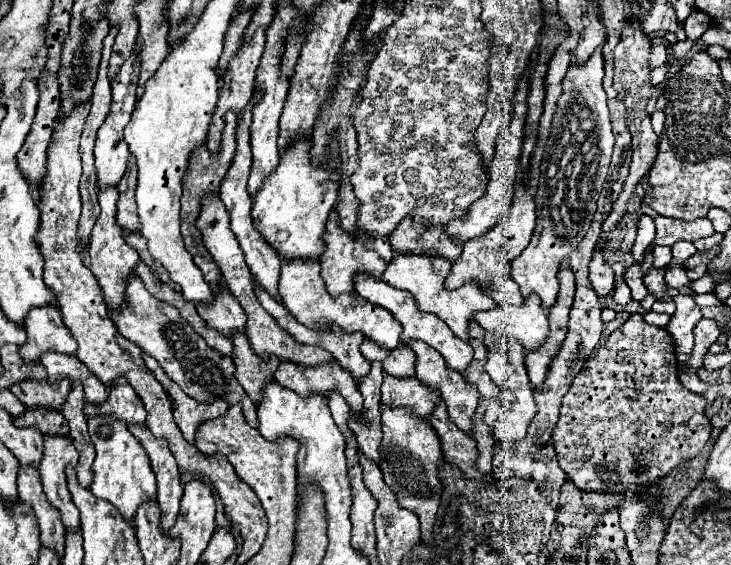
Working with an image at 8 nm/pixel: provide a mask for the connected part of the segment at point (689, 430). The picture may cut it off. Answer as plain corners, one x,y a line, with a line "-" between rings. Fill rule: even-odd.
632,314
606,338
596,354
586,360
562,400
560,420
552,432
560,468
586,492
622,494
630,484
660,480
674,466
692,460
708,442
712,426
704,416
704,408
704,396
694,396
678,384
678,360
674,360
672,336
664,328
646,324
642,314

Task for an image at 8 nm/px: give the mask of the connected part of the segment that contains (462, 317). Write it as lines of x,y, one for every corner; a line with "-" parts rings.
396,254
390,264
386,266
386,272
382,274
382,278
392,284
394,288
406,290
416,298
418,308
422,308
424,312
432,312
438,318
442,318
448,328
462,340
468,340
468,322
472,320
472,314
478,310
490,310
494,306
494,300
490,300
490,296
486,296
482,292
482,288
470,280
464,286
456,288
456,290
446,290
444,286
444,278
450,270
450,262
444,256
428,256
428,254

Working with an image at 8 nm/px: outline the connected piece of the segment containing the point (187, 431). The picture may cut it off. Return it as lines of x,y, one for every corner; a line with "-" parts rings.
142,354
144,356
144,364
148,366
148,370
156,376
156,380
162,384
162,388
168,392
170,396
170,402
172,402
172,410
174,410
174,420
178,424
178,428
182,430
184,438
194,444
194,436
196,436
196,430
202,422
210,420
210,418
218,418
222,416
226,410
228,410
228,404
224,400
214,400
210,404
202,404
202,402
196,402
194,398
190,398
188,394
182,392
182,388
172,382
166,372
162,370
162,366
148,354

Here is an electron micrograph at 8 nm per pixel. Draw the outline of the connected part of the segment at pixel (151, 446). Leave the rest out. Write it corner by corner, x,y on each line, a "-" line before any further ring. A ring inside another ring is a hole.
130,424
128,430
142,442
144,450
148,452
150,466
156,474
156,486
158,486
156,500
162,510
162,528
164,532
168,532
168,528
172,528
176,522
182,498
180,470
176,466
172,452
168,450
166,438
156,438
144,424

